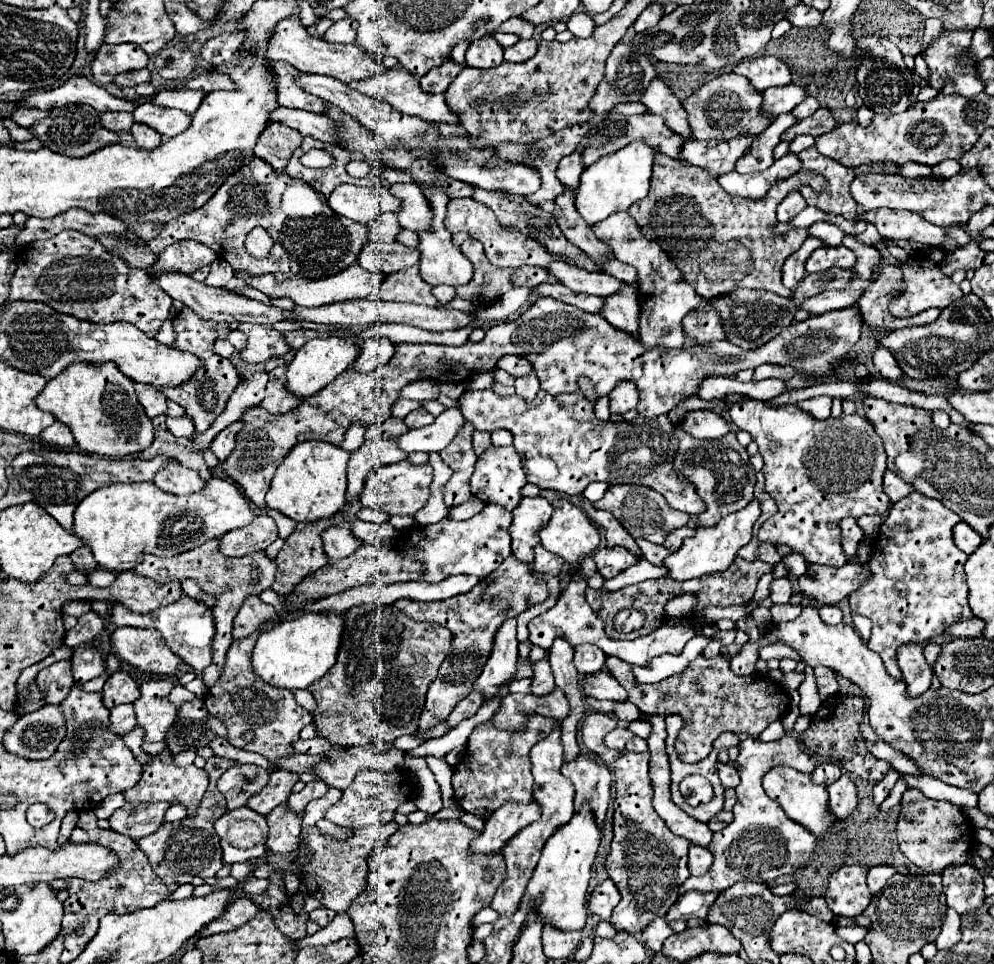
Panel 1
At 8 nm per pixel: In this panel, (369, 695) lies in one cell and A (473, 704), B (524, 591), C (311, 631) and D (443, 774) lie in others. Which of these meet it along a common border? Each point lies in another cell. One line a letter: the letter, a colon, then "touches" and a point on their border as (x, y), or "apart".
A: apart
B: touches (440, 663)
C: touches (336, 655)
D: apart

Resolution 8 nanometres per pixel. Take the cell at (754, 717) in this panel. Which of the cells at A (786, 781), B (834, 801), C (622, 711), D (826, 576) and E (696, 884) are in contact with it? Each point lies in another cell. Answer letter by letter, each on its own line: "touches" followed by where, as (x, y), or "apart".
A: apart
B: apart
C: touches (635, 705)
D: apart
E: touches (750, 737)

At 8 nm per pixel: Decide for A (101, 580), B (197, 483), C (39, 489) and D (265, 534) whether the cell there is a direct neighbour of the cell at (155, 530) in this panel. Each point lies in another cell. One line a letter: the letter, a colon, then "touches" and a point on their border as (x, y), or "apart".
A: touches (108, 569)
B: touches (174, 493)
C: touches (98, 488)
D: touches (237, 528)

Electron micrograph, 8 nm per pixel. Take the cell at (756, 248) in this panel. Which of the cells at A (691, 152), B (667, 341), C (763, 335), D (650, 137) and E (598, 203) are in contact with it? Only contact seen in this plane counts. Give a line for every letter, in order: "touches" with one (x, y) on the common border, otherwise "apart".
A: touches (699, 167)
B: touches (664, 252)
C: touches (753, 289)
D: touches (668, 156)
E: touches (649, 182)

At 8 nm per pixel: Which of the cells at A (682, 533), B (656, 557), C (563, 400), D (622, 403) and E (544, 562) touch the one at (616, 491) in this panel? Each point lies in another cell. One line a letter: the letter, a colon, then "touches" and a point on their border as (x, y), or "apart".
A: touches (673, 530)
B: touches (648, 540)
C: touches (657, 491)
D: apart
E: apart

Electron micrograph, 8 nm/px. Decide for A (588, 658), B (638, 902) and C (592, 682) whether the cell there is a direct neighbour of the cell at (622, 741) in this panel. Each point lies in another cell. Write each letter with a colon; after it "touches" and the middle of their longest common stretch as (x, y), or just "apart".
A: apart
B: touches (616, 749)
C: apart

